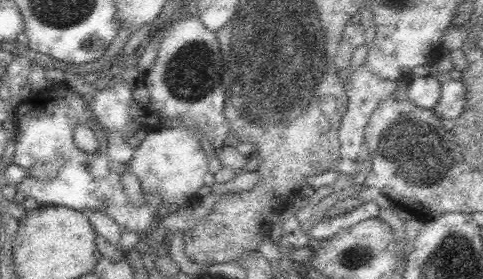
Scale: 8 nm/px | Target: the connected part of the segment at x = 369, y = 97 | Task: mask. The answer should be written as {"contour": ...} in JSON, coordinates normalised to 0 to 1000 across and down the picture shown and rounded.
{"contour":[[[754,233],[741,240],[731,254],[727,280],[712,301],[720,358],[716,394],[712,398],[712,423],[700,470],[700,509],[704,513],[704,573],[725,570],[737,581],[747,581],[754,563],[756,498],[754,466],[766,437],[766,416],[787,380],[789,366],[812,337],[822,333],[822,294],[783,290],[776,265]]]}

